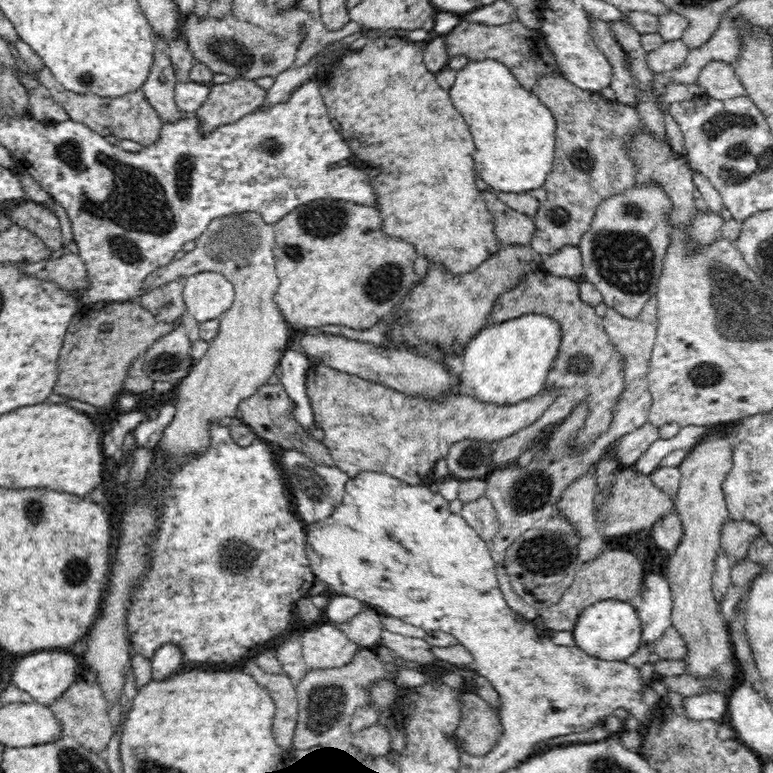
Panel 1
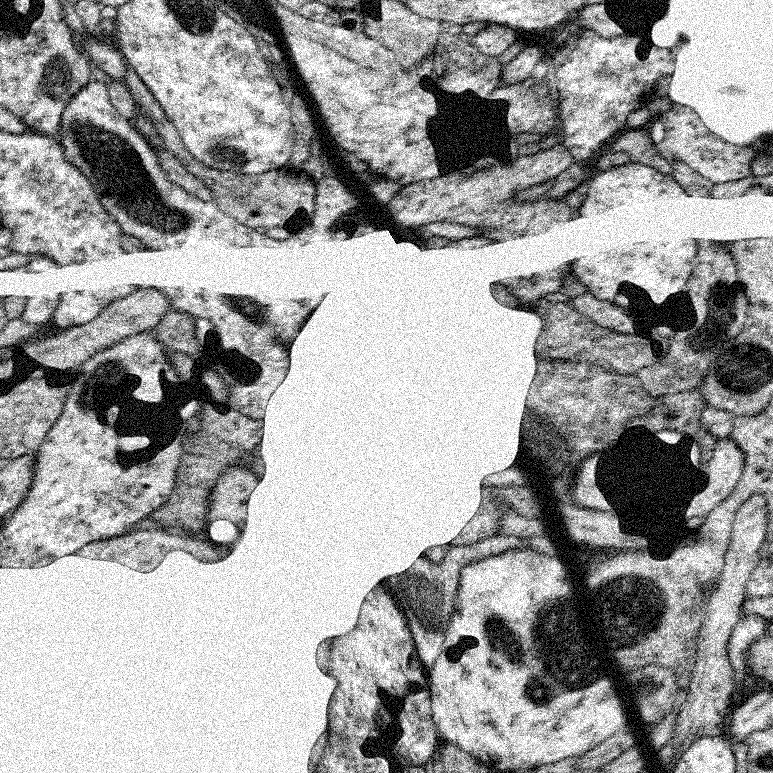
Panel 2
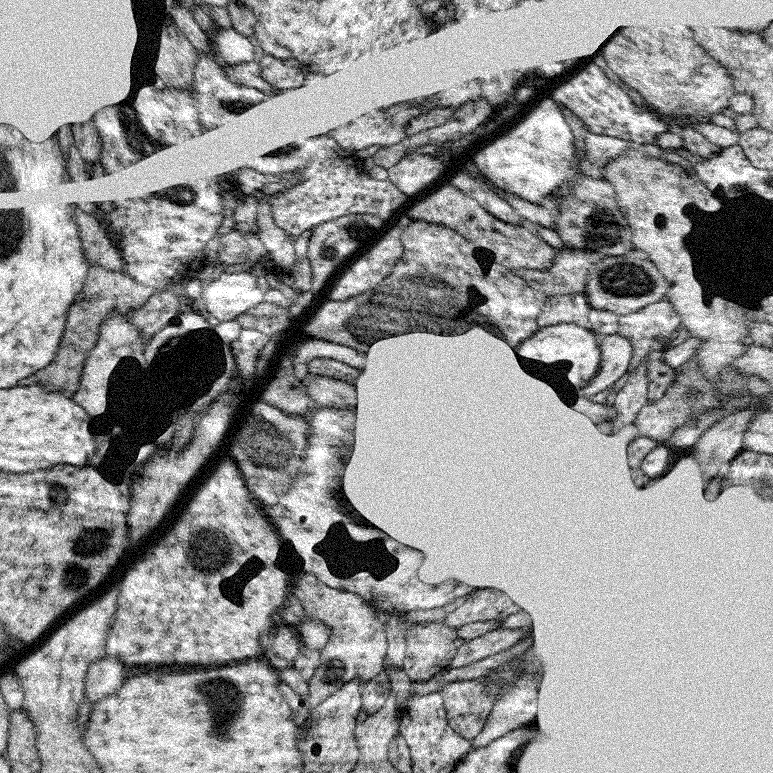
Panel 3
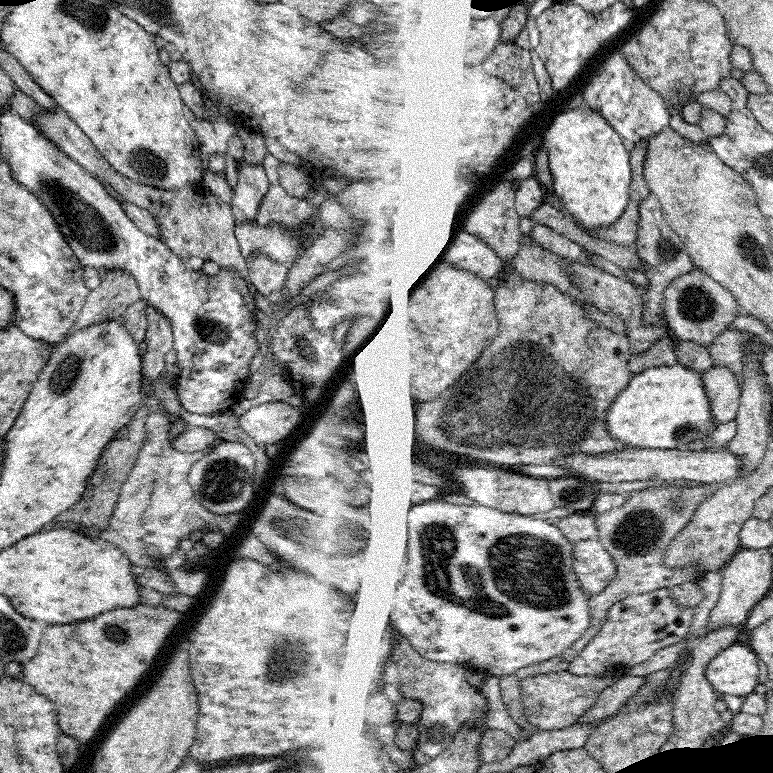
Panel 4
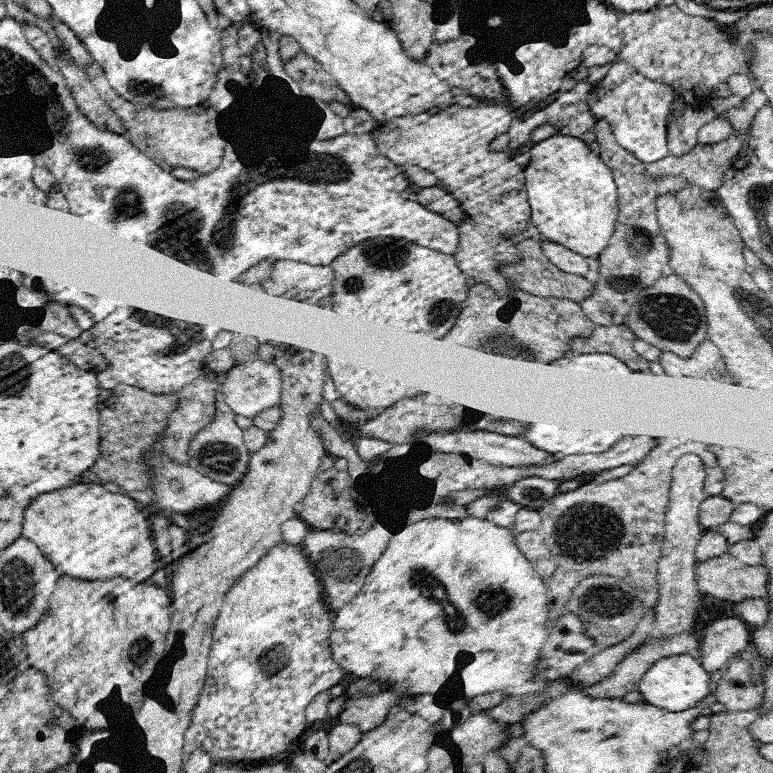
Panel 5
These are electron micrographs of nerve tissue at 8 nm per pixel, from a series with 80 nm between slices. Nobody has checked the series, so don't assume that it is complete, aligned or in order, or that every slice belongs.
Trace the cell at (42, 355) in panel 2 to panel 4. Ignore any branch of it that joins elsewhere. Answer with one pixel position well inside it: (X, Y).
(111, 299)

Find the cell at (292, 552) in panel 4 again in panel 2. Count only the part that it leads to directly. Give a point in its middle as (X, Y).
(426, 600)

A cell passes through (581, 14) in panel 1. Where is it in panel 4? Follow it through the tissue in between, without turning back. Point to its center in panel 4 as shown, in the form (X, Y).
(609, 86)

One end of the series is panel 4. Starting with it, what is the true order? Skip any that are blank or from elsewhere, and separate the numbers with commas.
4, 3, 2, 5, 1

